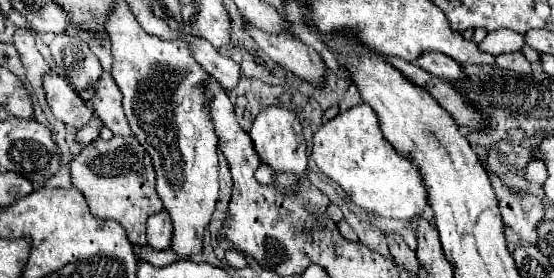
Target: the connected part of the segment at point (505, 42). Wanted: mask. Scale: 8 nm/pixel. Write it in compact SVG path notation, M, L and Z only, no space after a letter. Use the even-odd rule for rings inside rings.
M496 30L488 32L488 36L480 42L480 48L498 56L500 52L516 52L524 48L524 36L512 30Z

